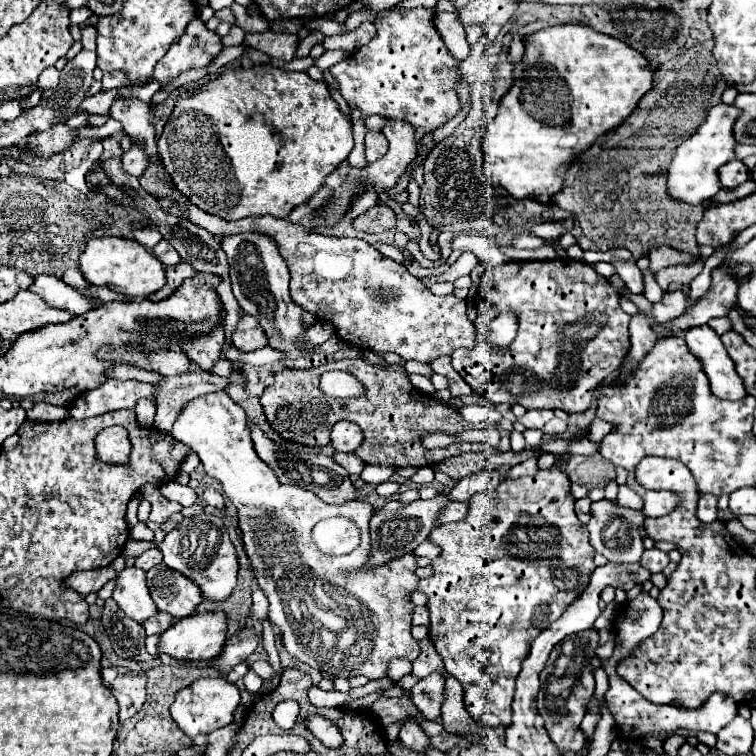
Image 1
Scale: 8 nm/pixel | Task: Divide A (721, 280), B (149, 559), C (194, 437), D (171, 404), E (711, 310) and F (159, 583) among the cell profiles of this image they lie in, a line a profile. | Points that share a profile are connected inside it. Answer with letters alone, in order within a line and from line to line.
A E
B
C
D
F

